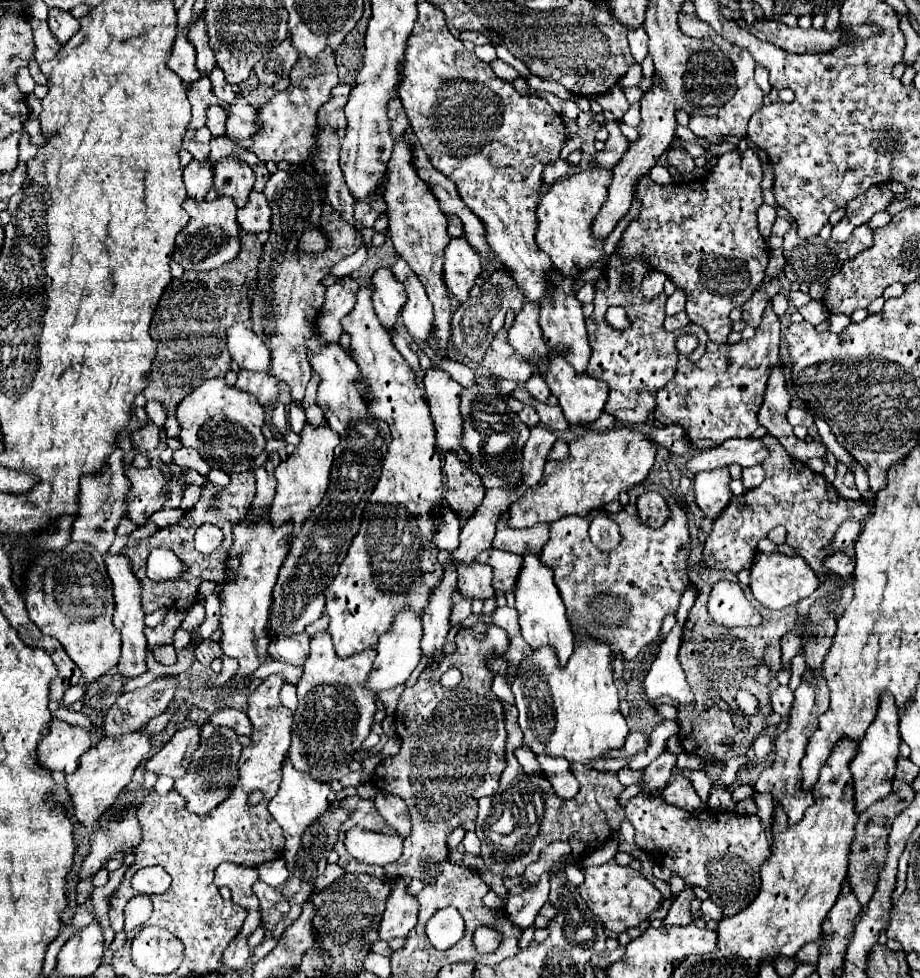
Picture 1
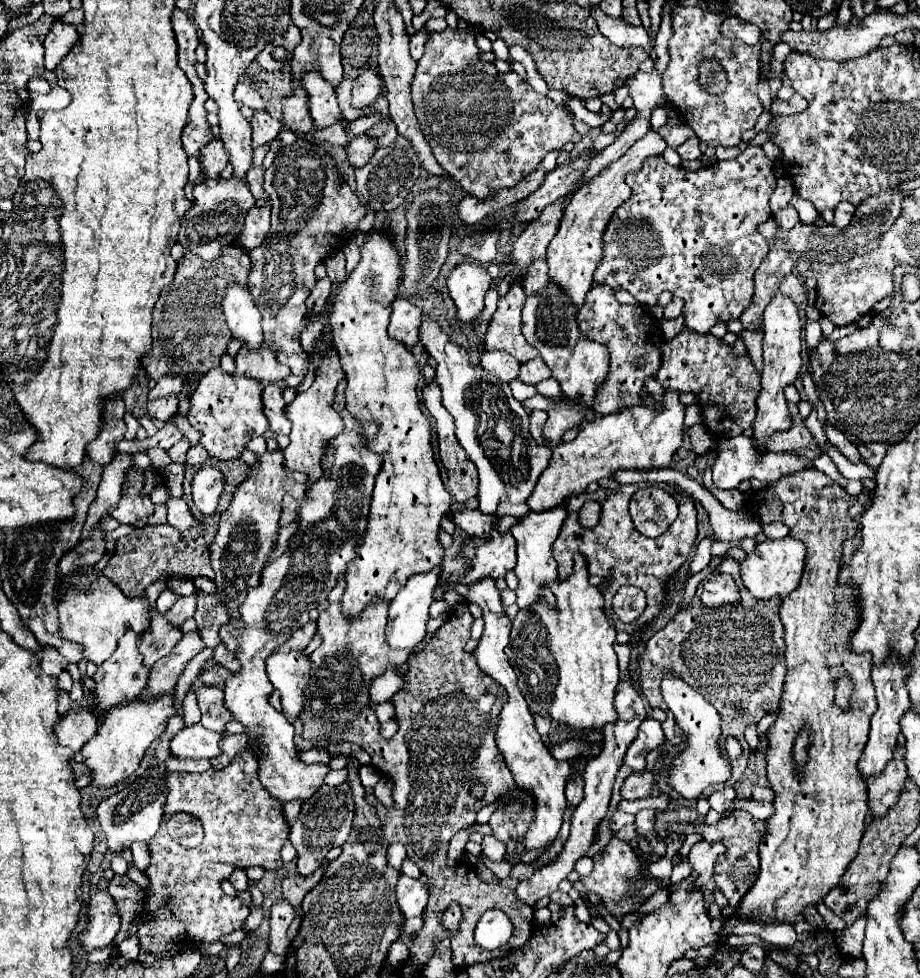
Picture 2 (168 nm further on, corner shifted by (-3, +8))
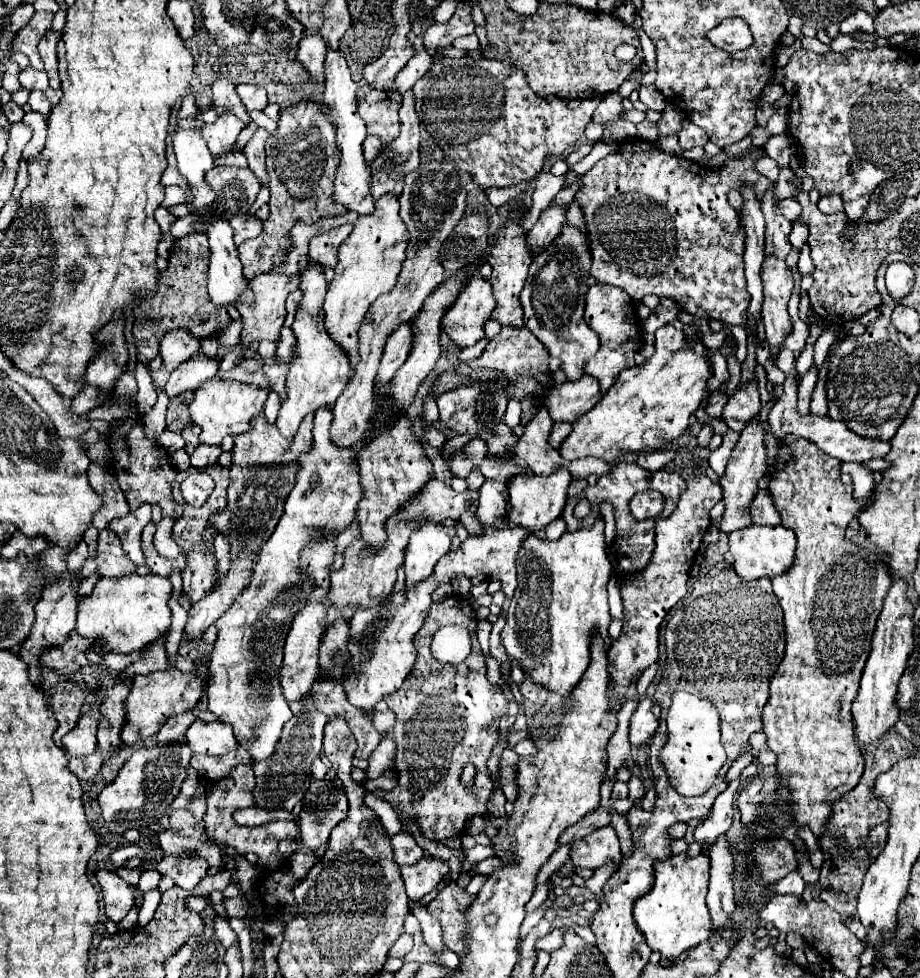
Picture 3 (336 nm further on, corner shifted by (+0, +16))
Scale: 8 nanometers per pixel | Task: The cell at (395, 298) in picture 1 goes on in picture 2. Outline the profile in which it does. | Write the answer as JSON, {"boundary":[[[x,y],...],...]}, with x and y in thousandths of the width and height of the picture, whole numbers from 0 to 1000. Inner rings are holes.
{"boundary":[[[433,303],[426,309],[426,327],[422,333],[422,344],[437,350],[441,356],[450,356],[457,350],[454,346],[457,331],[459,331],[457,315],[446,311],[446,307],[441,307],[439,303]]]}

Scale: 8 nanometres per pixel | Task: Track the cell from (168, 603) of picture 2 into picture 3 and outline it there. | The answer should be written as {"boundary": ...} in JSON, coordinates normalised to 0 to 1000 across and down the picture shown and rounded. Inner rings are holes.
{"boundary":[[[153,515],[149,521],[140,524],[136,530],[125,530],[118,536],[118,542],[123,542],[132,550],[140,573],[145,573],[149,579],[160,579],[158,569],[153,564],[153,544],[162,532],[164,532],[164,517]]]}

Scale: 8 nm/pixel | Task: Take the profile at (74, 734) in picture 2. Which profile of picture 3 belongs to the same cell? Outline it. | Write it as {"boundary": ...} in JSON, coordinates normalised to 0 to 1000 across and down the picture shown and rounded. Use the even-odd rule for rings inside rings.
{"boundary":[[[90,730],[84,742],[68,753],[68,763],[75,773],[92,775],[105,765],[105,736],[99,730]]]}

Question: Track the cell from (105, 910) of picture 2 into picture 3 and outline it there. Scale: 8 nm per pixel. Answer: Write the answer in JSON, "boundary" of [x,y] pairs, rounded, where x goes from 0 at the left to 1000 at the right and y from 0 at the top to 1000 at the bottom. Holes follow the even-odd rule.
{"boundary":[[[112,888],[103,892],[103,898],[112,910],[114,937],[129,945],[136,935],[145,928],[145,906],[132,900],[123,890]]]}

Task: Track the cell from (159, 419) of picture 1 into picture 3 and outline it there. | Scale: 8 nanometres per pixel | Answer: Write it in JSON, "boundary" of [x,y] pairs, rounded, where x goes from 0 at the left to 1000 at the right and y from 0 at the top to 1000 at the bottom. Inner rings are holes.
{"boundary":[[[186,337],[175,346],[173,362],[182,380],[188,380],[195,372],[205,368],[216,358],[216,348],[199,337]]]}

